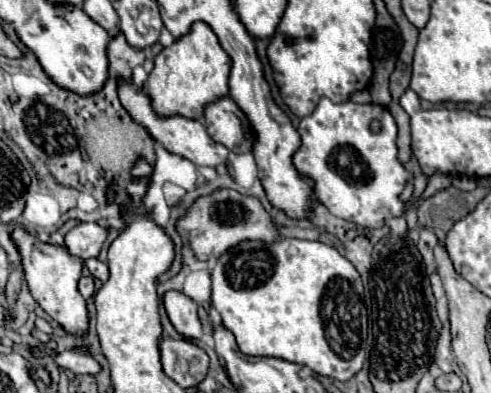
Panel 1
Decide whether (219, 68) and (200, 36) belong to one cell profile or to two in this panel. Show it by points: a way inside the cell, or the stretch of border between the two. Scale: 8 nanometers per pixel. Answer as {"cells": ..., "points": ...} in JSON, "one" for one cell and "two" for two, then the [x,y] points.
{"cells":"one","points":[[215,63]]}

